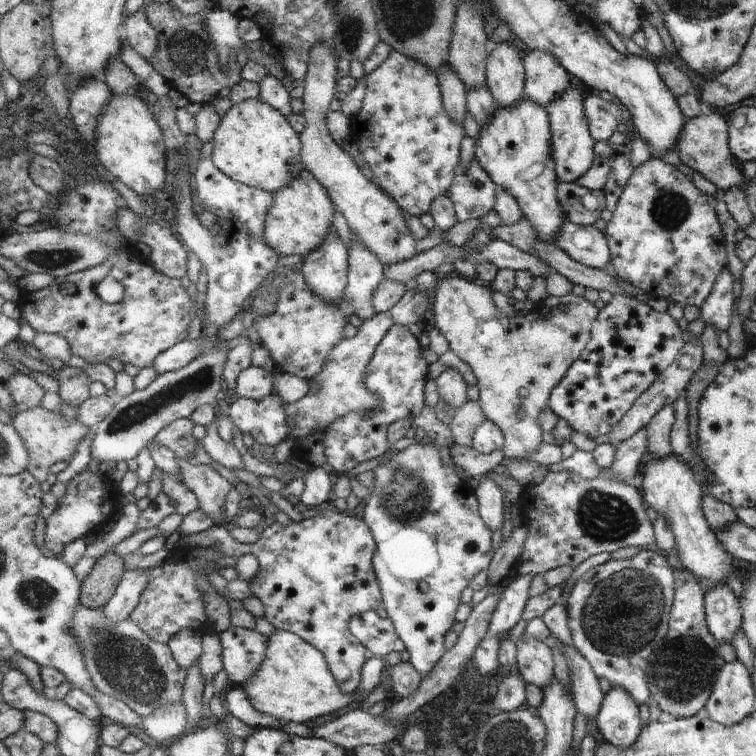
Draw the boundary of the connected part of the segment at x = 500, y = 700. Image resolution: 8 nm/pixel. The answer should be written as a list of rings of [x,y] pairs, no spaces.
[[[517,668],[511,670],[507,678],[503,679],[497,687],[498,691],[492,698],[491,706],[495,710],[500,710],[501,713],[521,708],[523,704],[528,702],[527,684],[528,682]]]

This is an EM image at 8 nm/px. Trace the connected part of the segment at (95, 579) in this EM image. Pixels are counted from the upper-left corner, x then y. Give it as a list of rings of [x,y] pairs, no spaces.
[[[108,552],[103,555],[82,583],[80,604],[91,608],[105,608],[115,596],[119,582],[126,573],[123,556]]]

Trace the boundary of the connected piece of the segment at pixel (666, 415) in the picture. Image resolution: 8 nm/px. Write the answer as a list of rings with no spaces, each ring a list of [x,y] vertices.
[[[665,406],[657,416],[647,425],[649,432],[649,454],[650,462],[663,460],[667,456],[671,456],[671,426],[673,424],[673,408]]]

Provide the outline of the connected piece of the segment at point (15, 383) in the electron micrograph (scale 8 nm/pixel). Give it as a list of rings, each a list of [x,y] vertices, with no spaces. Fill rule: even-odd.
[[[17,373],[6,383],[16,406],[16,412],[23,412],[41,406],[45,390],[33,380],[33,377]]]

